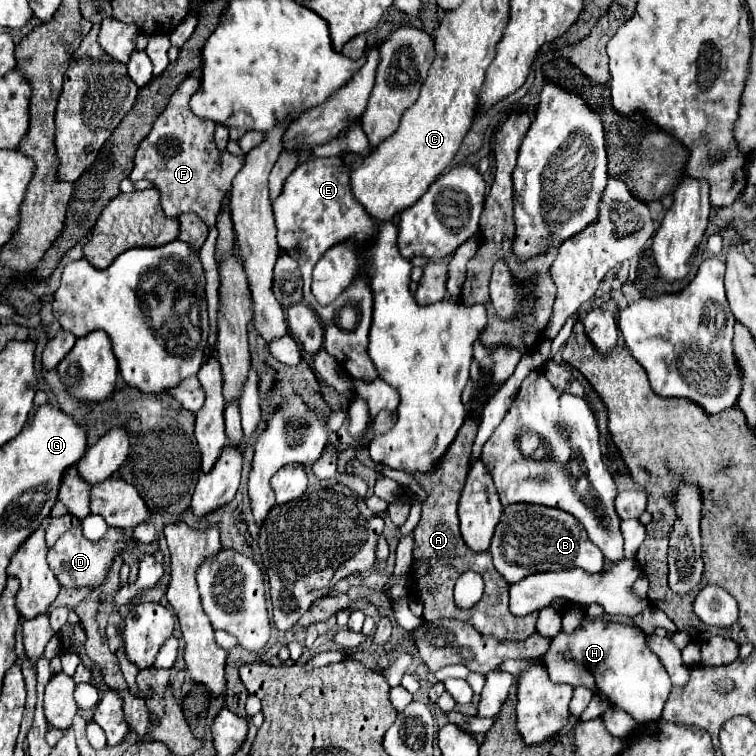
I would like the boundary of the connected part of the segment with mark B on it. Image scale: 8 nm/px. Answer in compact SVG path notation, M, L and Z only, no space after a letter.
M513 504L503 510L503 518L497 524L489 552L493 554L495 570L509 582L519 582L525 576L547 570L583 568L589 574L601 572L605 566L603 554L587 538L581 522L559 510L537 504Z

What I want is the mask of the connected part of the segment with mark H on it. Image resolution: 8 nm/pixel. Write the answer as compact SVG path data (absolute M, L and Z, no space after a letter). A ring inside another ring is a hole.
M583 616L573 634L561 630L551 638L549 648L543 654L543 666L553 684L591 688L593 692L605 694L613 706L631 714L639 724L653 722L661 718L663 704L667 702L673 684L659 656L649 650L645 638L645 632L637 626ZM565 650L571 650L571 662L563 660ZM589 676L593 676L595 686L589 686Z

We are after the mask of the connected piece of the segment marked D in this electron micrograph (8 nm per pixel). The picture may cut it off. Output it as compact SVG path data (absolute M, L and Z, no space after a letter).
M77 524L55 542L55 546L47 554L47 562L49 562L51 570L55 572L59 586L63 586L63 588L99 588L105 582L107 572L111 570L111 564L115 562L115 558L123 552L133 552L137 546L139 546L139 540L123 528L107 528L107 534L101 540L93 542L83 536L81 524Z

